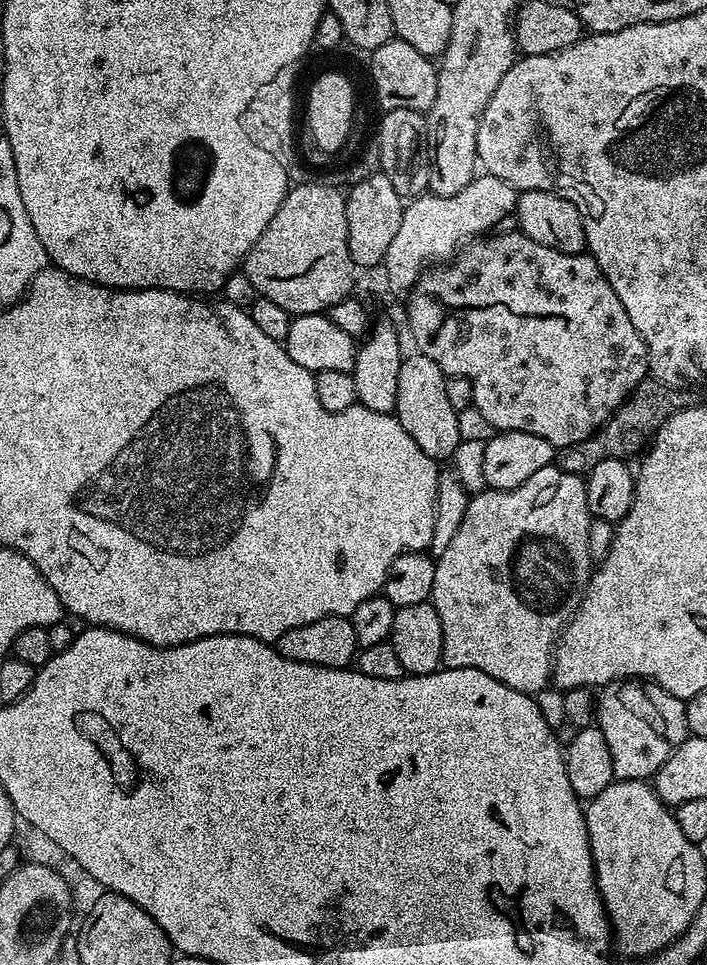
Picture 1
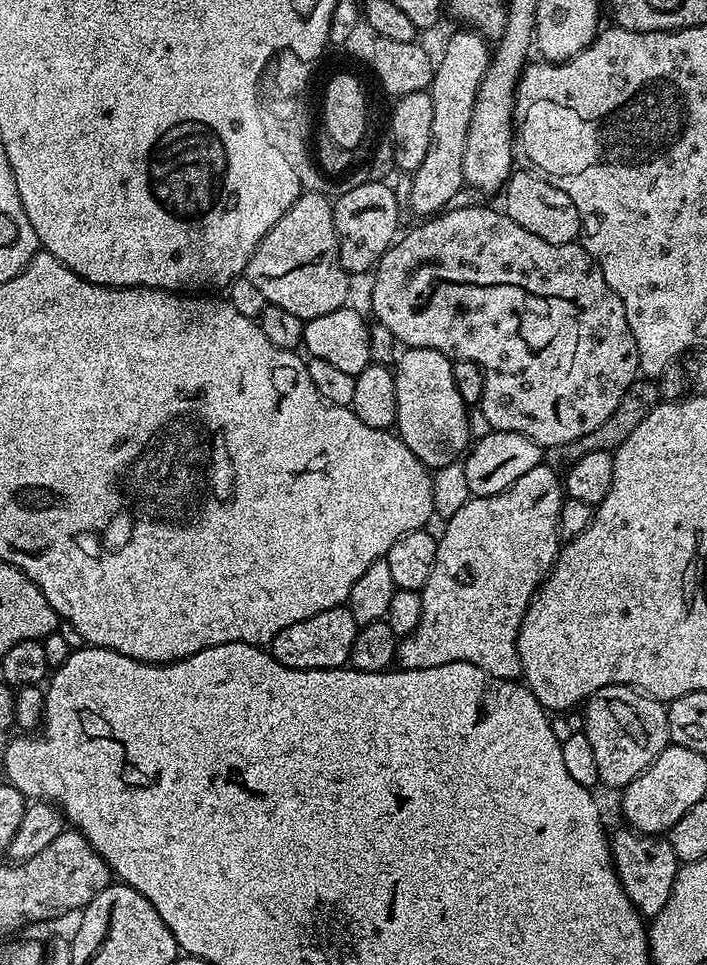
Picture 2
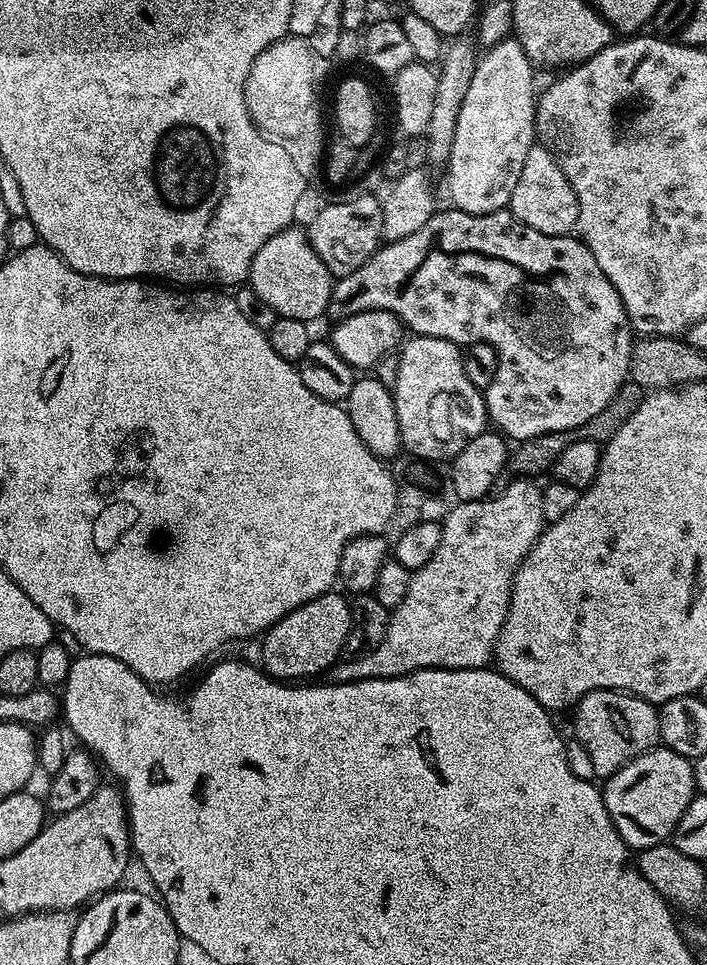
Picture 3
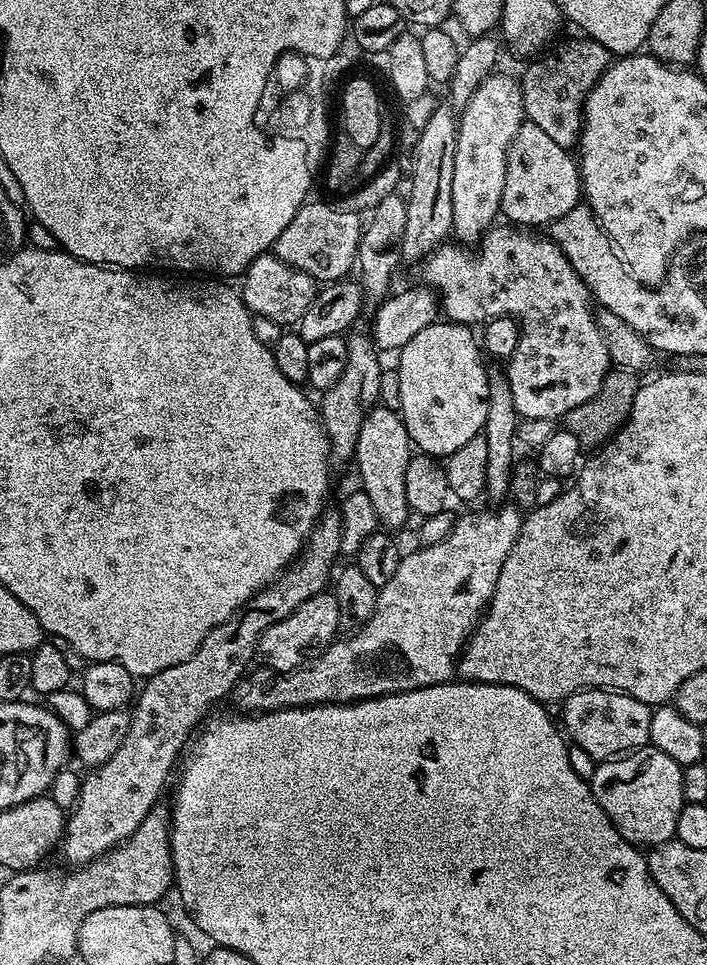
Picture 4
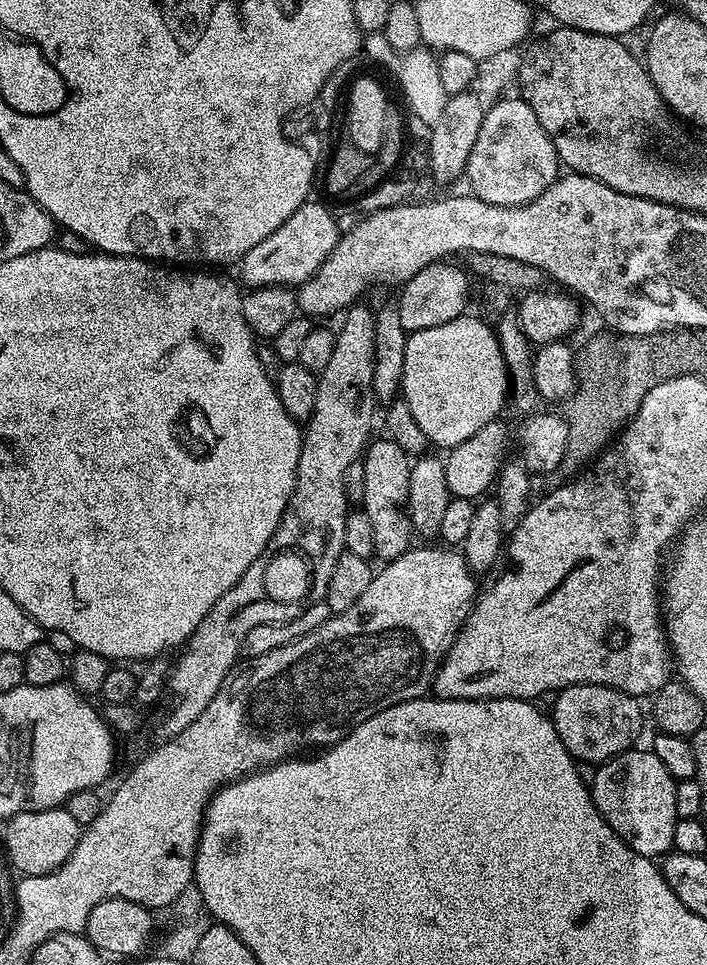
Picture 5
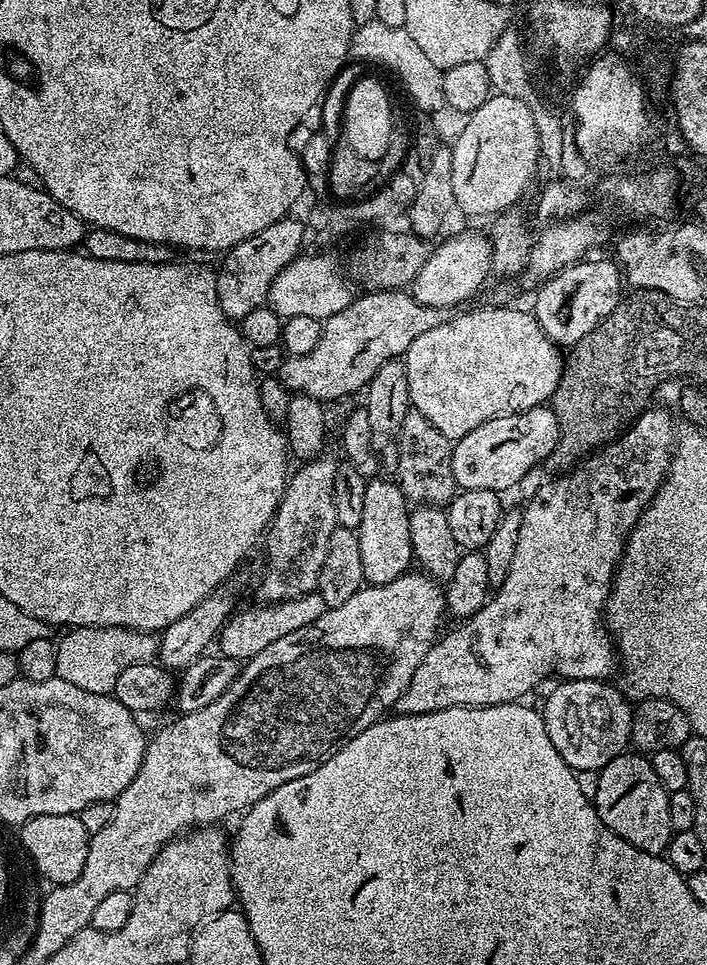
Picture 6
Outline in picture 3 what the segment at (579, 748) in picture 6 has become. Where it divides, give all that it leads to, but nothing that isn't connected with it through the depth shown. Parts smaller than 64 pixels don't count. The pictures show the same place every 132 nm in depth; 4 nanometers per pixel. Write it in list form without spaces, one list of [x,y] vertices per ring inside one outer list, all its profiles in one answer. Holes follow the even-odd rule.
[[[596,688],[576,701],[575,712],[576,717],[572,720],[573,726],[576,727],[575,739],[579,740],[582,746],[586,746],[586,754],[590,754],[594,762],[594,770],[600,778],[612,776],[622,766],[629,764],[634,757],[657,747],[660,740],[660,714],[657,705],[649,704],[641,696],[618,692],[615,688]]]

